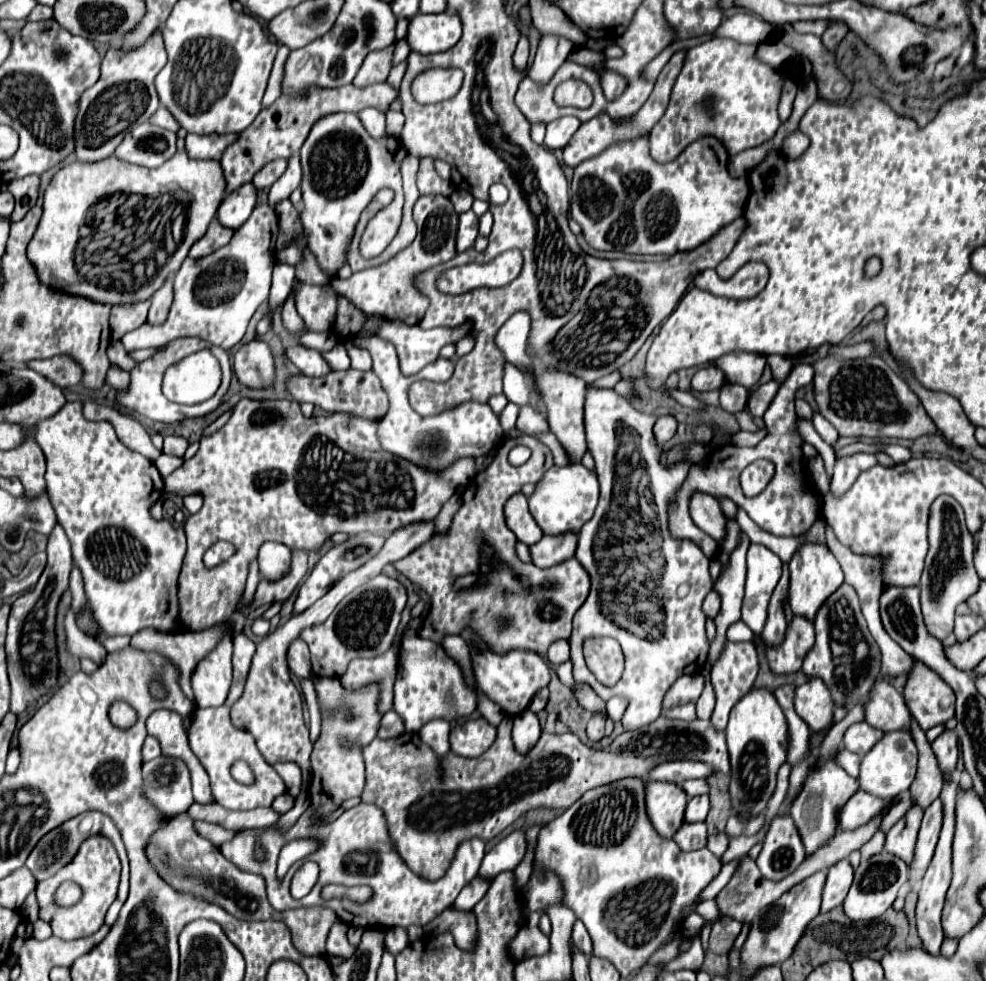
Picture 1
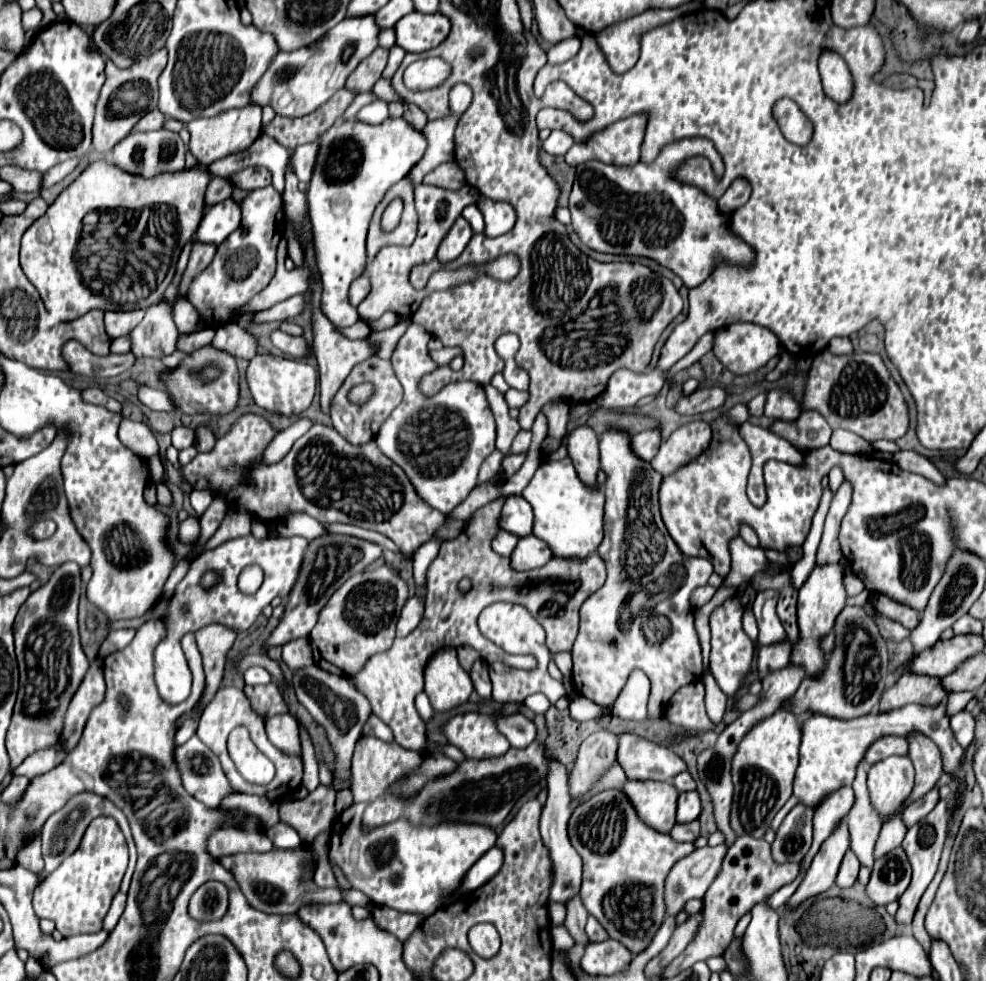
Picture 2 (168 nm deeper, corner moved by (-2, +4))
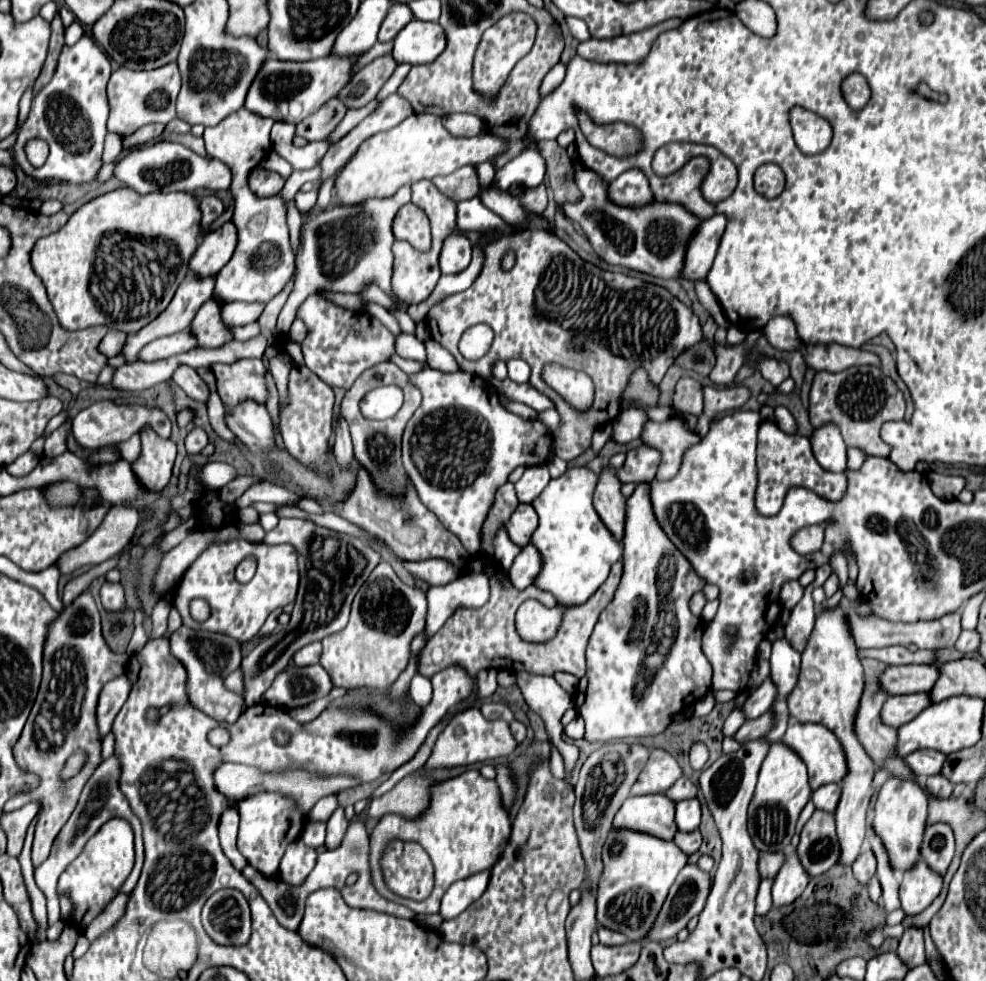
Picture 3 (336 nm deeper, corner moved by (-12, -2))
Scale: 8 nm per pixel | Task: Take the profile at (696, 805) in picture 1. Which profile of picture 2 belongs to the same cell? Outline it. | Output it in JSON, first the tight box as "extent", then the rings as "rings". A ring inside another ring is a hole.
{"extent":[677,791,701,823],"rings":[[[697,791],[681,793],[679,795],[679,805],[677,805],[677,823],[689,823],[697,819],[701,813],[701,799]]]}

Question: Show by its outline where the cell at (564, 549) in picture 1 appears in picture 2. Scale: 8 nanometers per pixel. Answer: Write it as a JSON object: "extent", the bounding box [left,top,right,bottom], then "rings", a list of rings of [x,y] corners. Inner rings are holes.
{"extent":[511,535,553,571],"rings":[[[527,535],[527,537],[519,539],[519,545],[515,547],[515,551],[511,555],[511,563],[517,571],[519,569],[523,569],[523,571],[539,569],[551,559],[553,559],[551,549],[547,549],[547,545],[543,545],[543,541],[539,541],[535,535]]]}

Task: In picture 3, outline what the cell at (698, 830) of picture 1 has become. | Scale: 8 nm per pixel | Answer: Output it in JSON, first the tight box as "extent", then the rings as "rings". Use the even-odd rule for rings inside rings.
{"extent":[673,831,701,855],"rings":[[[677,831],[675,837],[673,837],[673,843],[675,843],[685,855],[691,855],[691,853],[695,853],[695,851],[701,847],[701,833],[699,833],[699,831],[691,831],[691,833],[681,833],[681,831]]]}

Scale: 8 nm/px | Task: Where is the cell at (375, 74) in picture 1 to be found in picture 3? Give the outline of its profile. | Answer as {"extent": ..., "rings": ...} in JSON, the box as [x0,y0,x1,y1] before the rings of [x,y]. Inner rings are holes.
{"extent":[339,55,397,109],"rings":[[[391,55],[377,57],[369,65],[365,65],[359,73],[355,73],[349,83],[339,91],[339,99],[345,103],[347,109],[365,107],[373,101],[381,89],[381,85],[391,77],[397,63]]]}

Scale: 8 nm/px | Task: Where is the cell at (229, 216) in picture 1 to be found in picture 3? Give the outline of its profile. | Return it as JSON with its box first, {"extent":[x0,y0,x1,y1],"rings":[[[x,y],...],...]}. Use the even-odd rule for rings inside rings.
{"extent":[189,221,237,277],"rings":[[[227,221],[219,229],[203,237],[203,241],[199,243],[189,261],[189,271],[195,277],[217,275],[229,263],[235,245],[237,245],[237,229],[231,221]]]}

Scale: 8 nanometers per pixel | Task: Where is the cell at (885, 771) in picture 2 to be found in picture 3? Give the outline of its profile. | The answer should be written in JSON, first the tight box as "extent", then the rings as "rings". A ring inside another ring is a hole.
{"extent":[873,777,927,873],"rings":[[[889,777],[881,787],[877,803],[873,807],[873,831],[881,837],[881,843],[889,855],[889,865],[897,873],[905,873],[921,859],[921,839],[927,821],[927,797],[915,781],[901,781]]]}

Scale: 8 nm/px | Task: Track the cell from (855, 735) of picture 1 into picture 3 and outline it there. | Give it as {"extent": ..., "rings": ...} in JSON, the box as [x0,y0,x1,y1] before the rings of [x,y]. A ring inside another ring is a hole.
{"extent":[905,749,945,777],"rings":[[[925,749],[925,751],[915,751],[905,757],[907,765],[913,769],[915,775],[919,777],[929,777],[933,773],[941,773],[941,767],[945,763],[945,753]]]}

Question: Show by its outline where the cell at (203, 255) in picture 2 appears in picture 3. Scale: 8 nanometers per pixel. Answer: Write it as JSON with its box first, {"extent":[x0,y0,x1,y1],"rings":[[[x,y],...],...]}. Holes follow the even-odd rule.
{"extent":[121,273,215,363],"rings":[[[189,273],[187,279],[179,285],[179,289],[177,289],[173,301],[169,303],[169,307],[167,307],[155,321],[151,321],[147,327],[143,327],[143,329],[137,331],[137,333],[127,335],[127,341],[125,341],[123,349],[121,349],[121,355],[125,357],[125,363],[135,363],[135,361],[139,361],[139,351],[141,351],[141,347],[145,347],[147,343],[151,343],[151,341],[155,341],[155,339],[159,339],[159,337],[173,335],[173,333],[179,333],[179,331],[189,329],[189,325],[191,325],[195,313],[199,311],[199,307],[201,307],[207,299],[211,299],[213,287],[215,287],[215,277],[199,279],[199,277],[195,277],[193,273]]]}

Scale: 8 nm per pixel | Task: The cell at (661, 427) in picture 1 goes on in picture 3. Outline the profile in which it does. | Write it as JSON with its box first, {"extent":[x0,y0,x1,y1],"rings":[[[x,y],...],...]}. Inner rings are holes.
{"extent":[617,445,661,483],"rings":[[[641,445],[627,453],[625,465],[617,471],[617,477],[621,483],[649,483],[655,479],[659,461],[661,453],[657,449]]]}

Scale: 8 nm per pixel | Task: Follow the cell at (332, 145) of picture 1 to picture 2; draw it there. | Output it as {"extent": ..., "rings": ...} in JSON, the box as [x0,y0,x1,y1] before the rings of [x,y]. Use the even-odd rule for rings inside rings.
{"extent":[307,117,427,327],"rings":[[[403,117],[369,125],[357,119],[337,121],[319,137],[319,155],[307,191],[313,229],[315,261],[323,279],[323,313],[337,327],[357,323],[357,309],[349,305],[347,289],[365,271],[365,237],[369,219],[385,191],[401,181],[423,157],[427,139]]]}

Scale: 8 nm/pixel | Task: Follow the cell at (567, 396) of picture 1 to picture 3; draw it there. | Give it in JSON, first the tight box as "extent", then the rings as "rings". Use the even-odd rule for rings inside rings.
{"extent":[593,467,627,541],"rings":[[[609,467],[603,469],[593,495],[593,505],[617,541],[621,541],[625,533],[625,503],[627,499],[621,495],[621,483],[617,475]]]}

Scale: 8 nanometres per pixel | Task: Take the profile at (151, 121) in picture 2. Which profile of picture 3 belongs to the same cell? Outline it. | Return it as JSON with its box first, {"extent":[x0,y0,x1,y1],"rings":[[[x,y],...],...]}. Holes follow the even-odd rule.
{"extent":[123,123,163,149],"rings":[[[153,123],[153,125],[145,125],[145,127],[141,127],[137,133],[133,133],[133,135],[129,135],[129,137],[125,137],[123,139],[123,149],[131,149],[133,145],[141,145],[141,143],[149,143],[149,141],[153,141],[155,137],[159,137],[161,133],[163,133],[163,125],[159,125],[159,123]]]}

